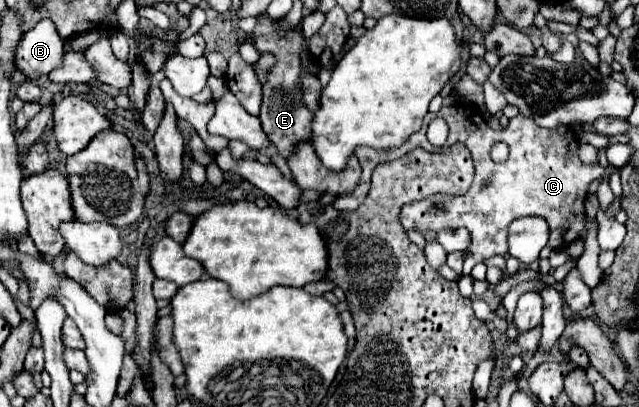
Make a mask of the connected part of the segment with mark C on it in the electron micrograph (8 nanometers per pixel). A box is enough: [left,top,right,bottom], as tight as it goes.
[400,104,604,276]

